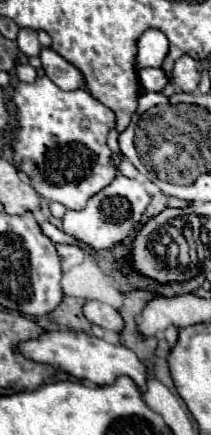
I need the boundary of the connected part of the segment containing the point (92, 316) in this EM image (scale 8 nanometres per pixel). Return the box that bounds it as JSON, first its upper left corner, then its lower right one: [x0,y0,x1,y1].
[84,300,124,334]

